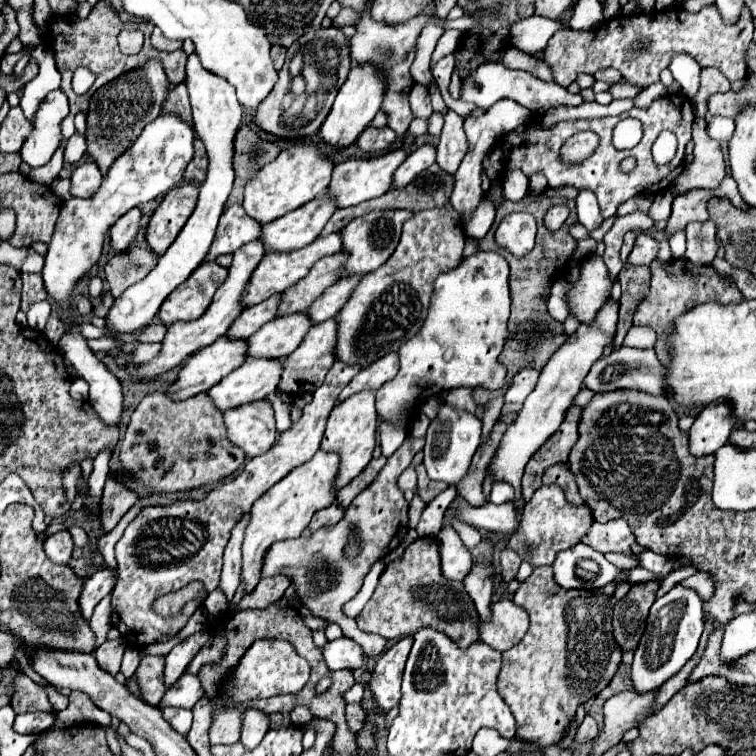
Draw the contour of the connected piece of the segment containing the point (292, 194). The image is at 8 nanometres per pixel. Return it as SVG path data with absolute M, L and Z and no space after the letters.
M295 142L285 146L285 150L281 150L281 154L269 162L265 168L261 168L261 172L257 172L257 176L253 180L249 180L249 184L245 184L245 200L243 200L243 208L245 212L261 222L273 222L275 218L285 216L291 210L297 210L299 206L307 204L309 200L325 194L329 182L331 182L331 172L333 172L333 164L329 158L325 158L323 154L319 154L319 150L307 142Z

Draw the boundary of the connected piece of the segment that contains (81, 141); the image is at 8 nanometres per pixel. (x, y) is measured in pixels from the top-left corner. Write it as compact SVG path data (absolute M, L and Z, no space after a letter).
M79 134L71 136L71 138L67 140L67 144L65 144L65 162L67 162L67 164L77 164L77 162L83 158L85 150L87 150L85 138L81 138Z

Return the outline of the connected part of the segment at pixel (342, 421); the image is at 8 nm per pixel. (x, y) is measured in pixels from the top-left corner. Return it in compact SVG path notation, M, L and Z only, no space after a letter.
M363 390L359 394L353 394L351 398L347 398L343 404L335 406L327 428L325 428L325 436L321 440L321 448L325 452L335 452L339 454L339 472L337 478L333 482L335 492L343 486L347 486L359 472L363 472L363 468L369 464L373 448L377 442L377 410L375 410L375 392Z

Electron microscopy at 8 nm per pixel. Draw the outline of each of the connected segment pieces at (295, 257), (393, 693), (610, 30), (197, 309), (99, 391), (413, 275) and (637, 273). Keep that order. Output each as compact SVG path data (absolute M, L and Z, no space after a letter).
M329 234L325 238L317 238L309 246L305 246L301 250L295 250L295 252L289 252L289 254L265 254L263 260L259 262L259 266L255 268L253 276L249 278L249 284L245 286L245 294L241 296L241 308L255 306L255 304L271 298L273 294L281 294L285 288L289 288L297 280L301 280L319 258L335 254L339 250L341 250L341 236L339 234Z
M413 636L401 638L391 648L387 648L377 660L371 678L367 682L373 698L377 700L383 712L389 712L399 704L401 698L401 676L405 668L405 660L409 656L409 648L413 644Z
M705 6L697 14L689 14L681 8L673 8L669 12L653 12L653 14L639 14L631 18L613 18L605 22L599 30L589 30L589 32L577 32L577 30L559 30L551 40L545 50L545 62L549 64L553 78L561 86L569 86L577 80L579 74L595 74L601 68L617 68L631 84L641 84L649 86L653 82L659 82L659 72L669 66L669 60L681 52L687 52L693 56L703 68L705 66L715 66L719 68L731 82L743 80L747 74L747 64L745 64L745 50L749 48L753 40L753 18L747 8L747 12L741 12L741 20L737 24L725 24L721 20L721 14L717 12L717 6Z
M203 262L191 276L177 288L177 292L171 292L161 304L159 320L165 326L171 326L179 320L197 320L207 306L213 300L215 290L225 282L227 268L219 266L217 262Z
M73 326L71 332L67 332L59 344L57 344L59 352L65 356L65 360L69 360L73 364L73 368L79 372L81 378L87 380L89 384L89 402L95 408L95 412L99 414L99 418L107 424L119 424L121 420L121 410L123 410L123 394L121 394L121 384L119 380L95 358L95 354L89 350L85 338L77 332L77 326Z
M445 204L445 208L413 212L413 216L403 224L399 246L391 258L359 282L353 296L349 296L337 314L335 358L345 364L365 368L381 356L397 352L405 340L413 338L427 318L427 302L433 292L435 278L457 268L463 258L463 244L465 234L461 218L451 204Z
M625 266L619 272L623 296L621 296L621 304L619 304L615 348L619 348L623 344L627 330L633 326L633 312L635 312L637 304L649 294L649 280L651 280L651 270L647 266Z

